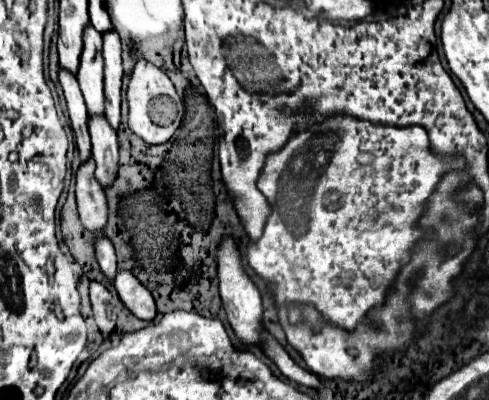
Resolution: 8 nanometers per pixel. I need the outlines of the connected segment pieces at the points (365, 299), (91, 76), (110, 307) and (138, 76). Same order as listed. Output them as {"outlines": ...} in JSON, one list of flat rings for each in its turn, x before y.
{"outlines":[[[336,116,336,118,328,118,322,124,316,124,304,132,294,132,294,136,288,140,288,144,276,152,270,154,264,166,264,172,260,174,258,180,258,188,260,192,264,192,264,196,268,198,270,206,272,206,272,214,266,222,264,234,256,244,250,244,248,248,248,264,256,270,256,274,266,280,266,282,274,282,276,284,276,302,278,304,288,304,288,302,306,302,306,304,314,304,322,316,326,320,332,320,334,324,352,330,362,318,364,314,376,306,384,302,384,294,388,290,388,286,394,282,394,276,400,268,400,264,404,264,404,260,410,258,410,248,414,246,414,242,422,236,422,232,418,230,418,218,422,214,422,204,428,200,428,196,432,194,438,178,454,168,462,168,464,162,460,158,450,158,450,156,438,156,434,152,430,152,430,144,428,144,428,134,422,126,408,126,408,128,396,128,396,126,382,126,382,124,368,124,364,120,354,120,350,116]],[[88,24,88,28,84,28,84,52,80,54,80,68,76,78,90,114,104,112,102,70,102,36,96,32,96,28,92,28,92,24]],[[92,280,90,282,90,300,92,300,92,312,96,318,96,324,102,330,102,334,108,336,116,324,112,292,108,290,106,284]],[[138,60,128,84,128,128,148,144,164,144,180,128,184,118,184,102,178,96,172,80,152,62]]]}

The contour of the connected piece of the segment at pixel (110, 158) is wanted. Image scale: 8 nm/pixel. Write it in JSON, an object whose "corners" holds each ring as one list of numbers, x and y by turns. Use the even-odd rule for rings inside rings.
{"corners":[[88,116,88,132,92,138,92,156,96,160,96,180,102,188,110,186,118,170,118,140,106,116]]}

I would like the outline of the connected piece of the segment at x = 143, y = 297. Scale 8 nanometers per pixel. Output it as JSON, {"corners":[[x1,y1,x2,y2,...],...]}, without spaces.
{"corners":[[118,270,112,280,124,306,140,320,152,320,156,316,156,304,152,294,136,280,130,270]]}

